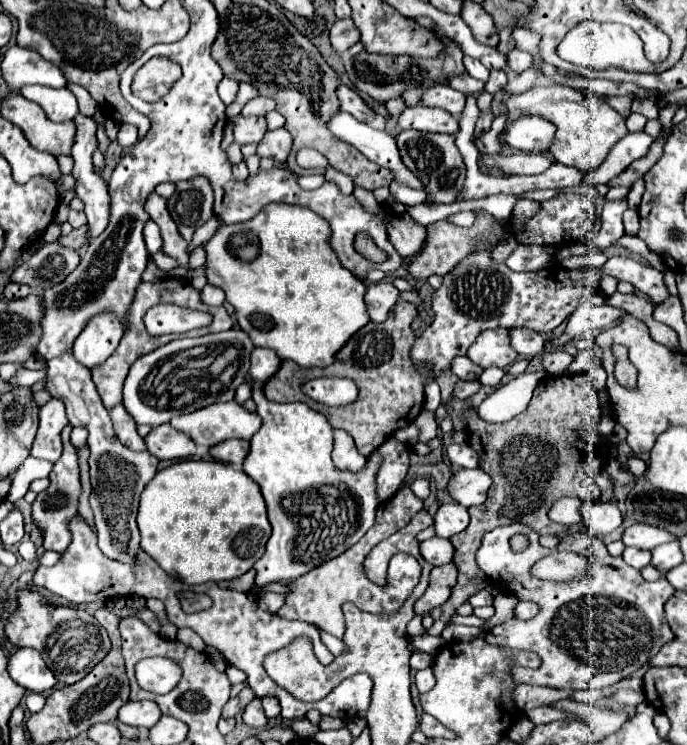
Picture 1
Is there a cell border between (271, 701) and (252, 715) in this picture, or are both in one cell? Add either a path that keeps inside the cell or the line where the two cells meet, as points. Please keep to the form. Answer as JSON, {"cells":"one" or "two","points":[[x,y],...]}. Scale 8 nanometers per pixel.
{"cells":"two","points":[[260,697],[260,699],[262,700],[262,705],[265,714],[267,715],[267,718],[270,719]]}

